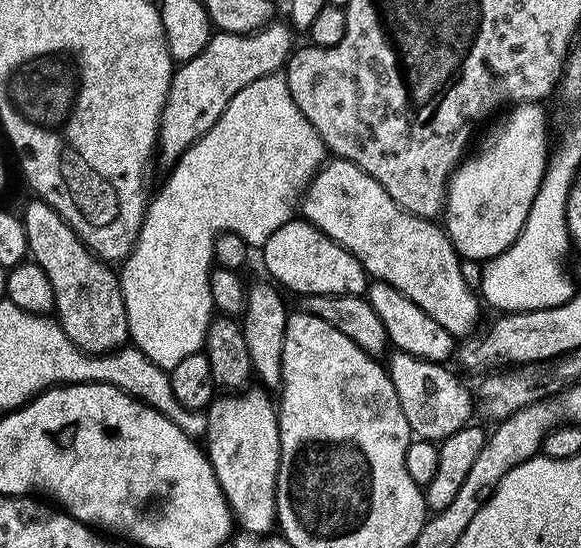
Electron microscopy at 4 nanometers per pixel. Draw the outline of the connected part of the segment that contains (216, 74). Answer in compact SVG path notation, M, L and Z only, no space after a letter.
M271 22L253 35L233 35L227 31L211 34L208 45L175 70L160 120L160 150L156 159L163 163L163 168L173 167L197 139L220 121L220 113L224 113L228 101L232 101L244 85L252 85L252 81L285 68L292 54L292 31L285 22L278 22Z

